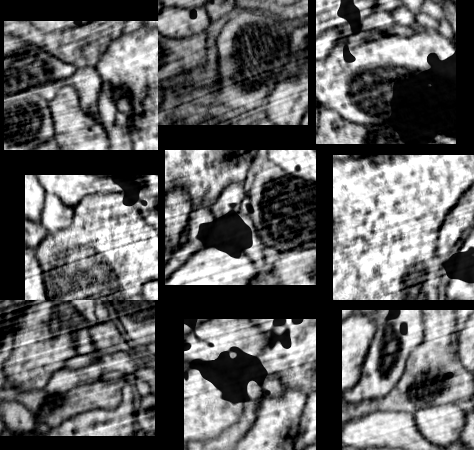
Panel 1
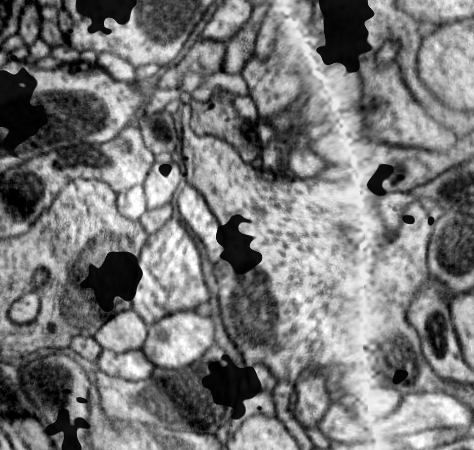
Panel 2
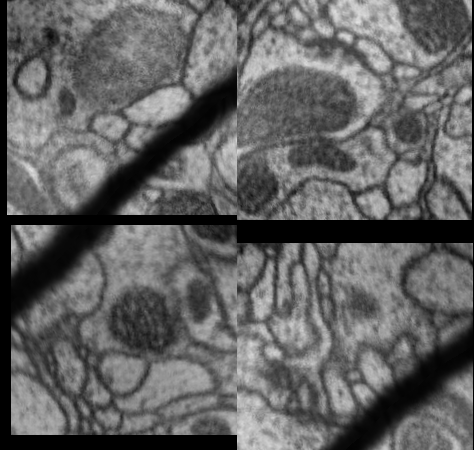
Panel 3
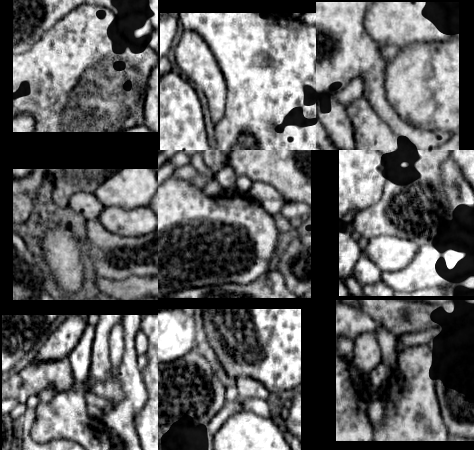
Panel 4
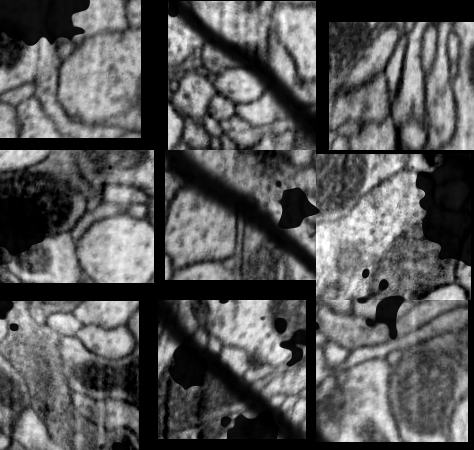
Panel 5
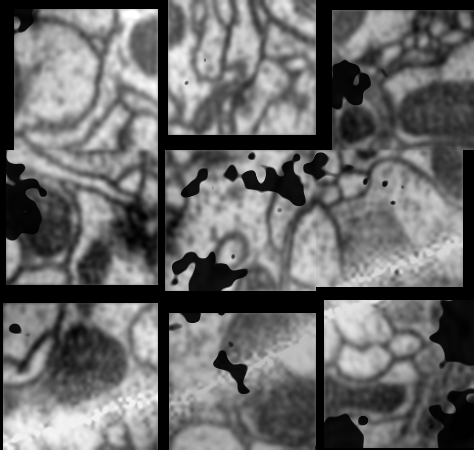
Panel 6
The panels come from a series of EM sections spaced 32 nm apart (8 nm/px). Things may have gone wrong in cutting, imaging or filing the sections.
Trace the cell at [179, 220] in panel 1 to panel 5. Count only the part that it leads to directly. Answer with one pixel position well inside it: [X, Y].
[196, 91]

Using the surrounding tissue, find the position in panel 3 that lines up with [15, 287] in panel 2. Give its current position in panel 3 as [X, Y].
[20, 47]

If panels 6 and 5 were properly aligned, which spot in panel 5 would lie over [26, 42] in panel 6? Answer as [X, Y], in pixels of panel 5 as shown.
[132, 52]

